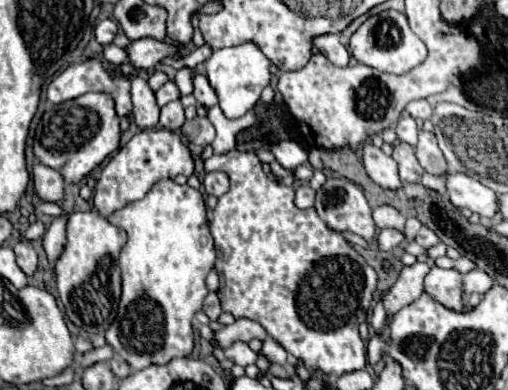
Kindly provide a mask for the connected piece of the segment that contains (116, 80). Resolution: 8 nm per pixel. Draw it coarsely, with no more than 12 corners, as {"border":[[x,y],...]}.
{"border":[[96,58],[70,64],[48,84],[48,102],[110,94],[132,114],[130,82]]}

